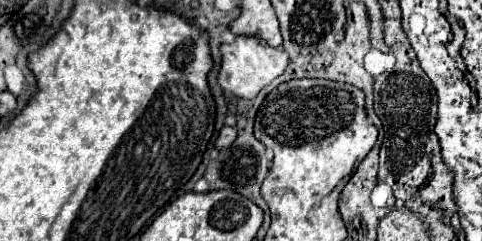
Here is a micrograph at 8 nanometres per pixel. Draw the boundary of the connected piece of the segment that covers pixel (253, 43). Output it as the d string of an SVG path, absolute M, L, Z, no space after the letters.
M240 35L236 37L234 43L222 43L220 49L222 49L222 69L218 75L218 83L228 93L240 99L254 99L268 83L280 77L290 63L290 57L282 47L270 47L260 37Z

